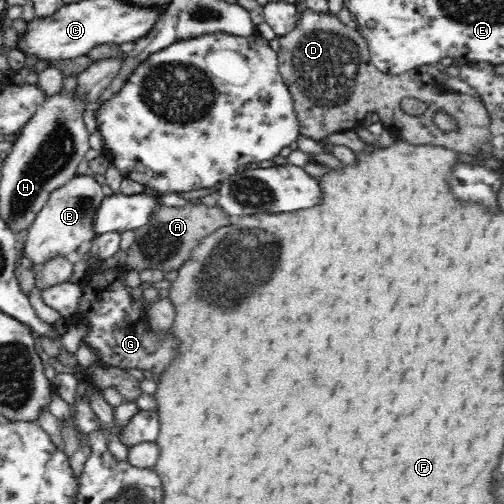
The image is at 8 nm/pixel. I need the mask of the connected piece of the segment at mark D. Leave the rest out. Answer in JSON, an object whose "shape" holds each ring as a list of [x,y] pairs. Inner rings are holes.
{"shape":[[[307,8],[299,14],[299,21],[294,30],[280,36],[279,40],[281,47],[278,51],[278,68],[293,97],[299,132],[306,138],[315,141],[343,131],[351,131],[361,126],[368,114],[378,114],[385,131],[390,132],[395,138],[405,139],[410,145],[440,146],[468,155],[479,152],[492,153],[490,116],[483,102],[459,92],[446,94],[441,84],[428,75],[427,65],[400,74],[383,73],[371,63],[368,45],[361,33],[357,29],[342,25],[337,17],[330,15],[329,12],[314,12]],[[405,98],[415,98],[426,103],[428,109],[425,114],[421,117],[409,117],[403,114],[400,104]],[[440,109],[458,121],[460,126],[458,132],[441,132],[434,125],[434,116]]]}

